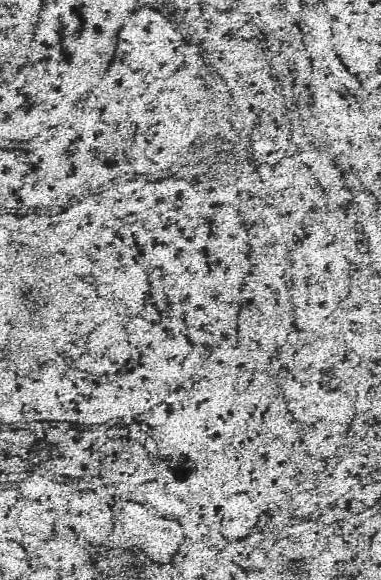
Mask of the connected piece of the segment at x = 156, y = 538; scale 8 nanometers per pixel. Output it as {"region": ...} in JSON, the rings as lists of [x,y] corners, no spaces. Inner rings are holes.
{"region":[[[135,503],[123,505],[121,521],[131,543],[153,563],[171,563],[183,543],[183,529],[177,521],[153,515]]]}

